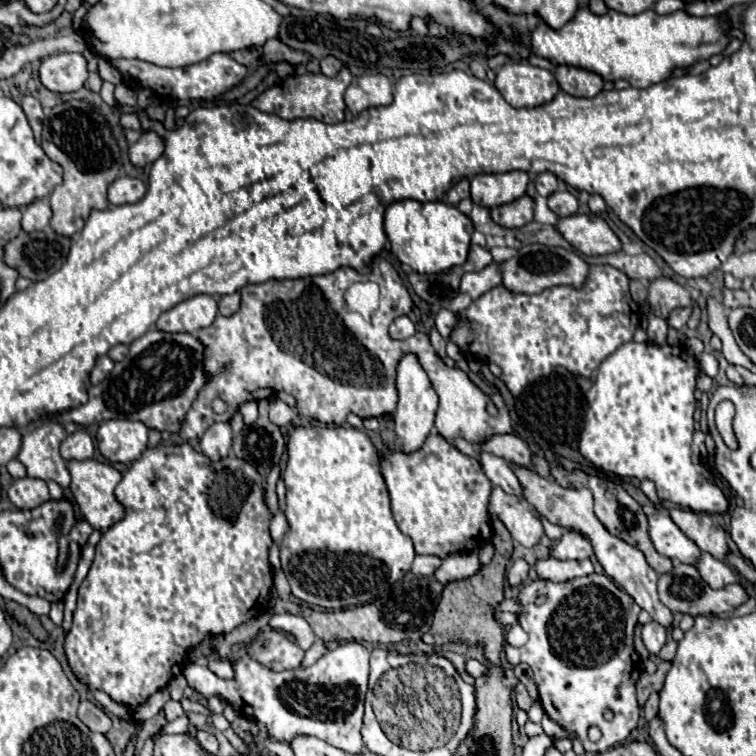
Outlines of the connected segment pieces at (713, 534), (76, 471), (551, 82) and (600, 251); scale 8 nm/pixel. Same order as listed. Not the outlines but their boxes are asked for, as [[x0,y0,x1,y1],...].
[[668,509,728,559],[68,459,124,533],[494,63,560,107],[558,215,622,255]]

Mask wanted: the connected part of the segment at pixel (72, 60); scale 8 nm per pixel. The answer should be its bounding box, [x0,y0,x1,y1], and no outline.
[40,53,88,91]

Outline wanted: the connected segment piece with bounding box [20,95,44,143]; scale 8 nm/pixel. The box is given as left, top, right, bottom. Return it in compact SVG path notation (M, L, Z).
M24 95L20 99L20 107L24 109L28 121L30 121L30 127L34 127L34 137L36 141L40 143L40 131L42 131L42 119L44 119L44 113L42 113L42 105L38 99L34 99L32 95Z

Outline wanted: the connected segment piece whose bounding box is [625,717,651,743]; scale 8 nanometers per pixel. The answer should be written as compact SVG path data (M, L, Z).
M641 717L639 720L639 725L632 733L629 735L627 740L628 741L648 741L648 743L651 743L650 737L649 737L649 722L647 722L644 717Z

